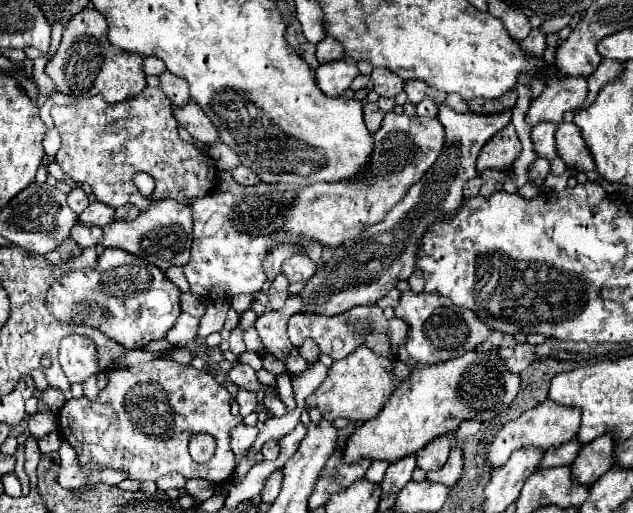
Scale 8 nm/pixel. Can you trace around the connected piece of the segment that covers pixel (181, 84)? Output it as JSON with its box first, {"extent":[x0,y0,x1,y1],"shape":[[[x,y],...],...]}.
{"extent":[159,72,191,106],"shape":[[[165,72],[159,78],[161,78],[161,90],[167,94],[173,106],[185,106],[185,102],[191,100],[189,84],[185,82],[185,78],[179,78],[171,72]]]}

